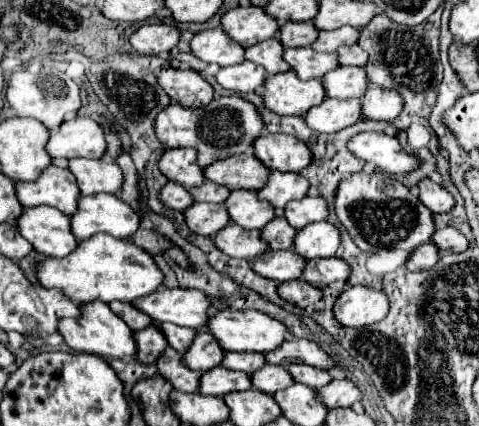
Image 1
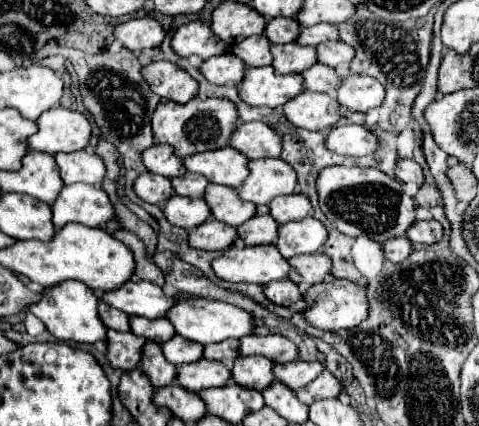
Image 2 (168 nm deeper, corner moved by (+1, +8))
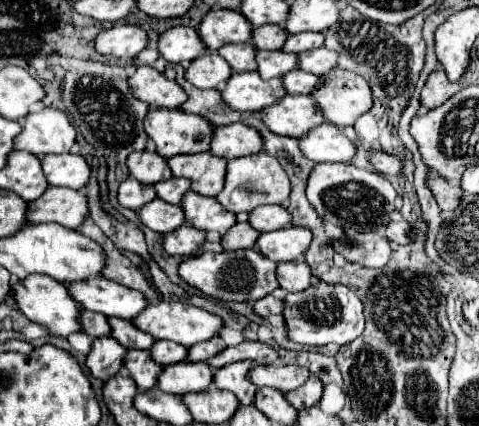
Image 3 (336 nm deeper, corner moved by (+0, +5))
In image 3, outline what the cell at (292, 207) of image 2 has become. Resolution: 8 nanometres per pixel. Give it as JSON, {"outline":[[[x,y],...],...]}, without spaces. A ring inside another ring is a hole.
{"outline":[[[261,205],[249,213],[249,225],[255,227],[259,233],[275,231],[281,227],[287,227],[291,223],[291,217],[285,207],[281,205]]]}

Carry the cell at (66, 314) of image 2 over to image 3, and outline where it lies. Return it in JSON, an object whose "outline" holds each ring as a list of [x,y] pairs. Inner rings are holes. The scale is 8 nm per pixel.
{"outline":[[[29,275],[29,279],[21,279],[15,285],[11,285],[11,293],[17,307],[25,313],[25,317],[49,327],[53,335],[67,337],[71,333],[81,331],[81,325],[77,323],[77,315],[79,315],[77,301],[69,295],[65,285],[57,283],[49,275]]]}

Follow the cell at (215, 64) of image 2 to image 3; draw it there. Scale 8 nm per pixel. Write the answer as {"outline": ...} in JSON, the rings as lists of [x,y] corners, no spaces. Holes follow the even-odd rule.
{"outline":[[[217,51],[205,53],[191,61],[191,65],[185,69],[185,79],[199,87],[199,89],[219,89],[225,87],[227,79],[231,75],[231,67],[221,59]]]}

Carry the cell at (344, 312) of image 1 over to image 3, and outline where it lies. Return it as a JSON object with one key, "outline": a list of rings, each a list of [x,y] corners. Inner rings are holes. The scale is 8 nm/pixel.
{"outline":[[[323,281],[313,283],[309,289],[299,293],[287,293],[283,299],[283,317],[287,325],[287,337],[301,345],[345,345],[357,339],[363,333],[365,317],[363,317],[363,303],[345,285],[329,285]]]}

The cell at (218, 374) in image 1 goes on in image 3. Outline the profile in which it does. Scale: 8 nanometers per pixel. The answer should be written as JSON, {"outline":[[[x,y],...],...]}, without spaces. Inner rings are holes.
{"outline":[[[175,363],[163,367],[161,377],[157,377],[157,387],[163,393],[185,395],[191,391],[205,391],[213,383],[213,371],[207,363]]]}

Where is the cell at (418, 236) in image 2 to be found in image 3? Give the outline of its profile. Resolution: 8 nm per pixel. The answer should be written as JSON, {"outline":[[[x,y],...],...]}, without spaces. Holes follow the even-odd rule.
{"outline":[[[391,221],[385,225],[385,237],[393,243],[393,245],[407,245],[411,243],[411,227],[409,223],[401,221]]]}

